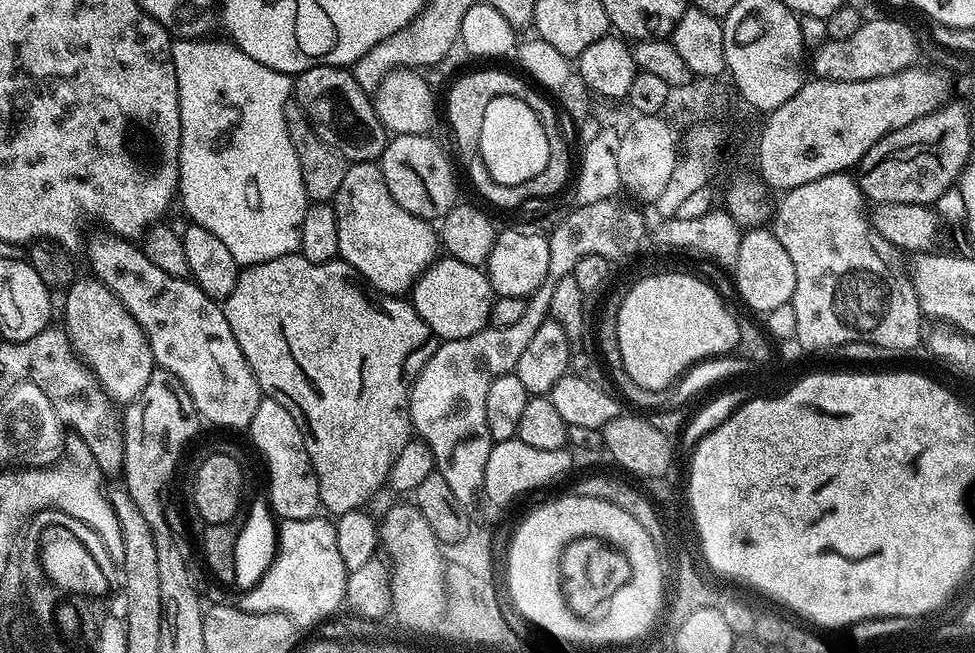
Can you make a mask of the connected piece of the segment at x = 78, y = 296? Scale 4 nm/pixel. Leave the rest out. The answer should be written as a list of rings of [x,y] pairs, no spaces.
[[[76,279],[66,290],[66,295],[63,297],[65,300],[62,327],[68,333],[72,351],[83,361],[85,367],[91,369],[93,375],[96,376],[97,383],[100,384],[108,399],[117,405],[120,403],[120,406],[127,406],[136,399],[138,394],[142,394],[146,382],[150,382],[152,377],[154,361],[150,342],[144,331],[138,326],[138,322],[134,322],[134,318],[126,310],[126,306],[122,306],[119,298],[101,280],[87,279]]]

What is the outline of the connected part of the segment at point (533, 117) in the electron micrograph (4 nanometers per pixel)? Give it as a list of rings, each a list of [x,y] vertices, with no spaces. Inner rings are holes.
[[[503,96],[494,98],[494,102],[486,106],[478,155],[494,180],[506,186],[518,186],[519,183],[534,178],[536,174],[541,174],[545,169],[550,155],[550,142],[546,138],[546,130],[538,114],[534,114],[534,110],[530,110],[526,102]]]

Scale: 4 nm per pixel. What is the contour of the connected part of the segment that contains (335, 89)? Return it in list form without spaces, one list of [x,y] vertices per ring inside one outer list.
[[[314,66],[294,80],[294,100],[312,129],[349,162],[376,162],[384,153],[386,131],[373,104],[373,97],[358,86],[347,67]]]

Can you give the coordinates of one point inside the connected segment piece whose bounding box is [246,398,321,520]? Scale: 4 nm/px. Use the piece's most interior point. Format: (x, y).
(293, 494)

